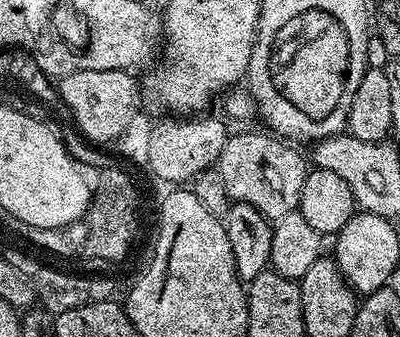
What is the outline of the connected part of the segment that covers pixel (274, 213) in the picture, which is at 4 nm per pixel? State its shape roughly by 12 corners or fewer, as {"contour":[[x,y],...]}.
{"contour":[[226,136],[230,202],[274,222],[297,209],[307,161],[288,140]]}

